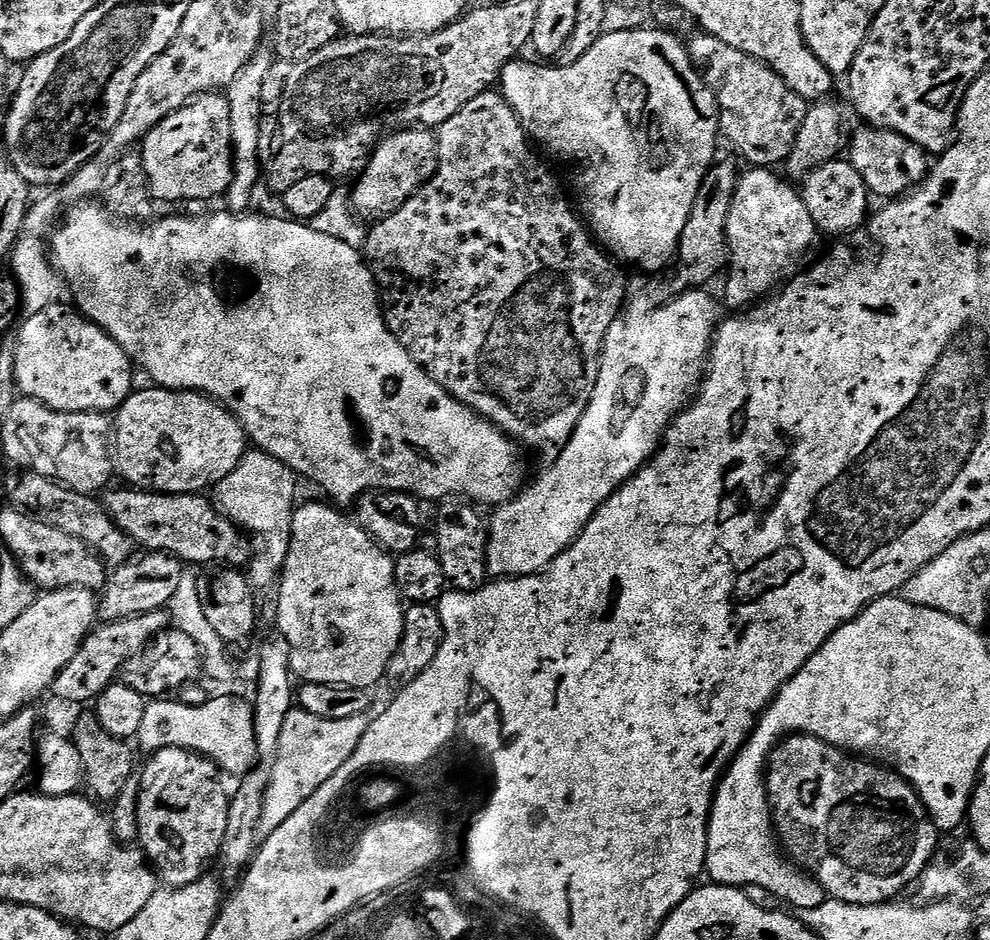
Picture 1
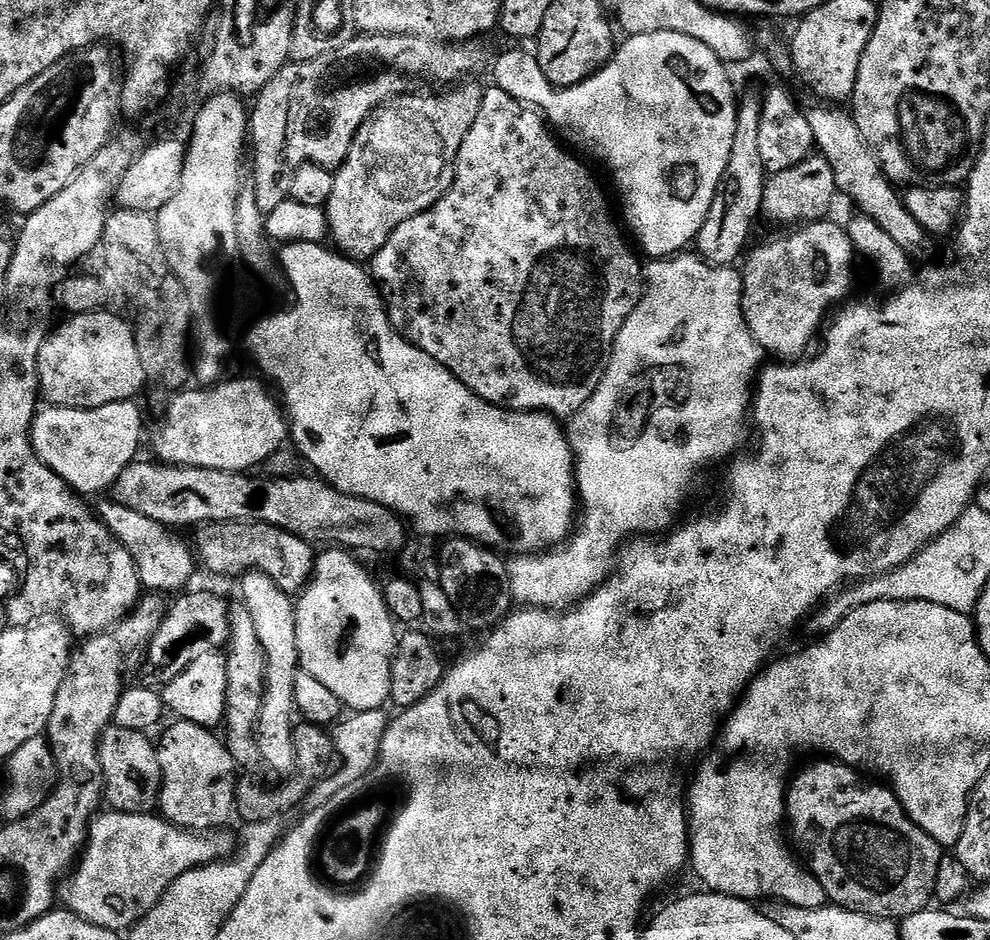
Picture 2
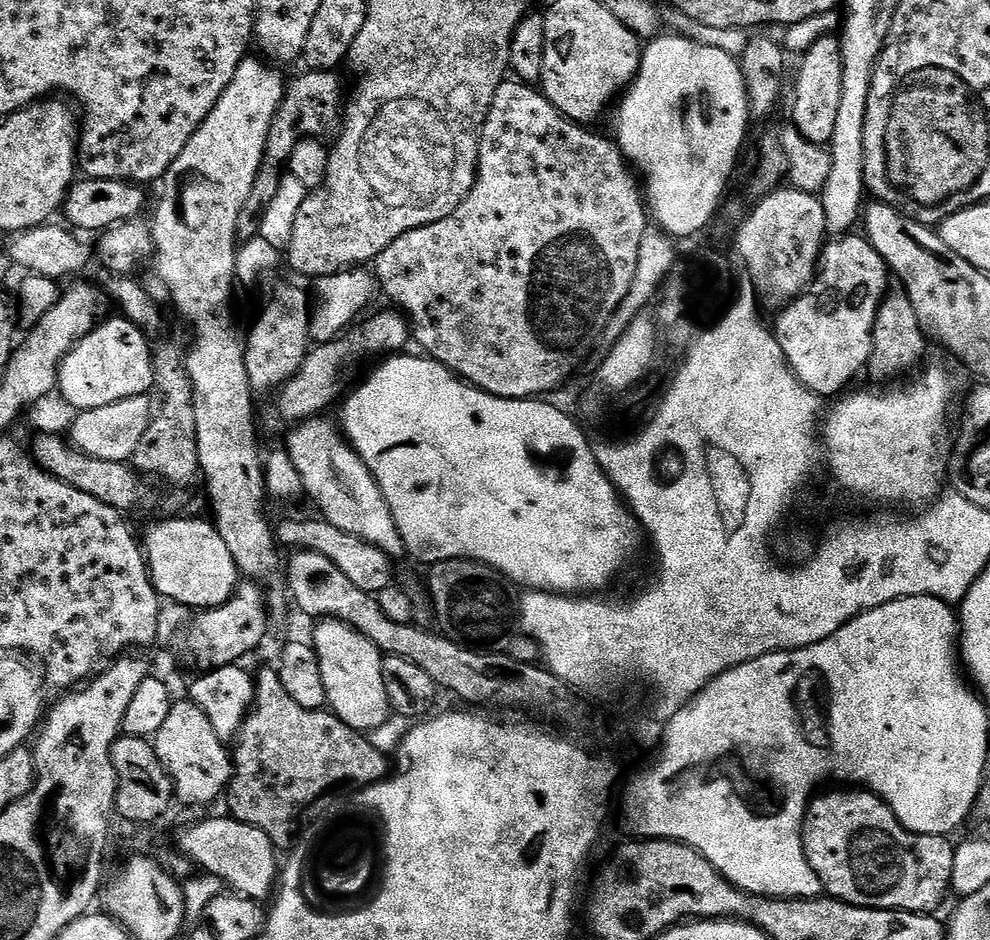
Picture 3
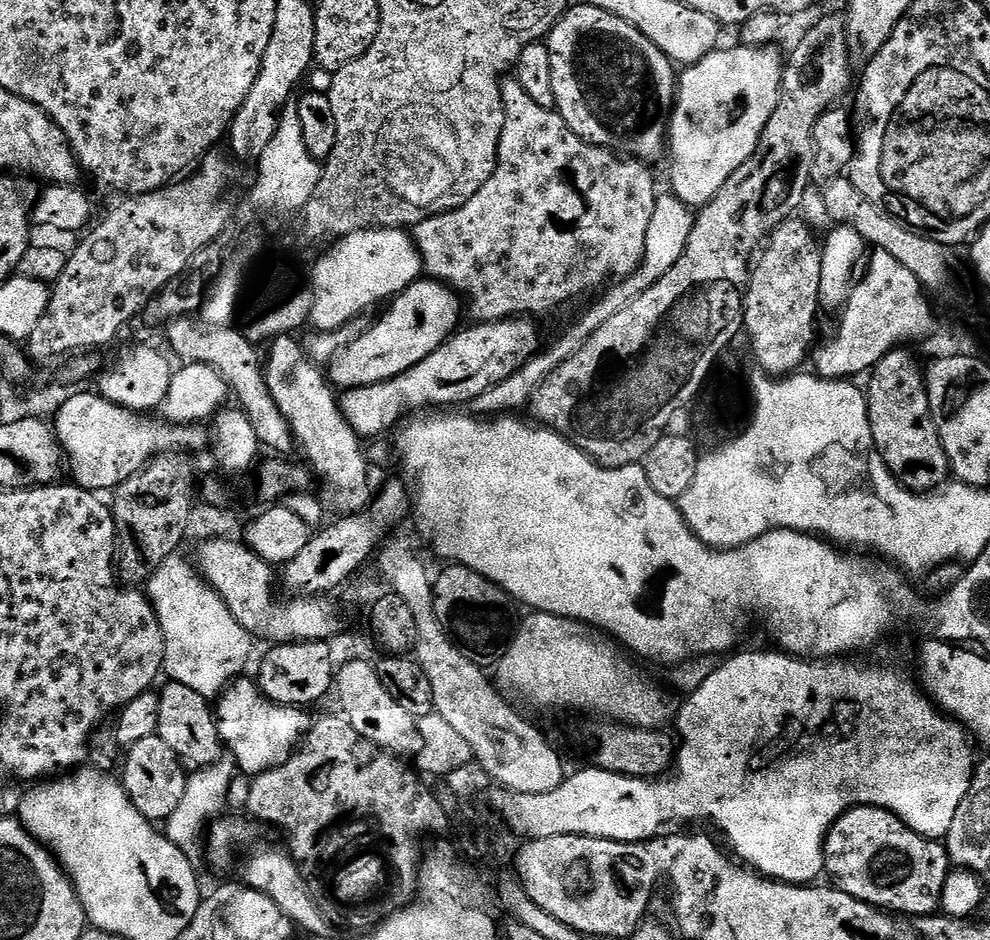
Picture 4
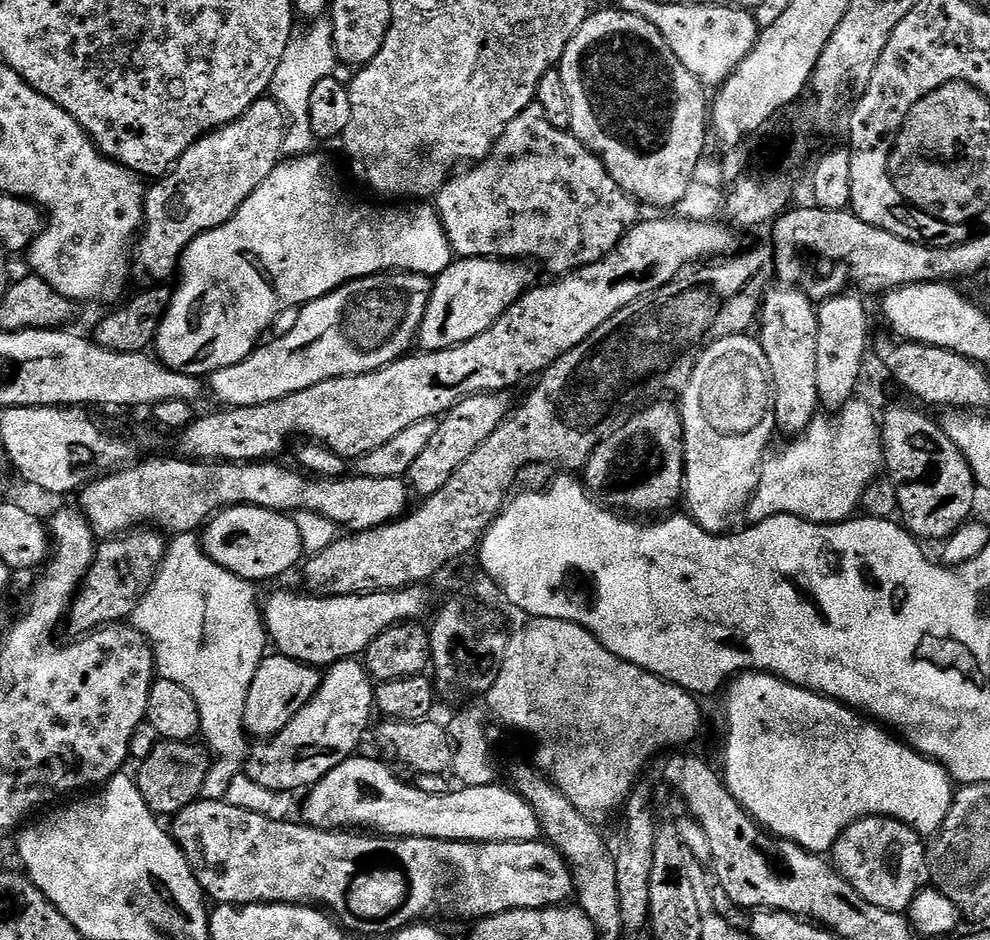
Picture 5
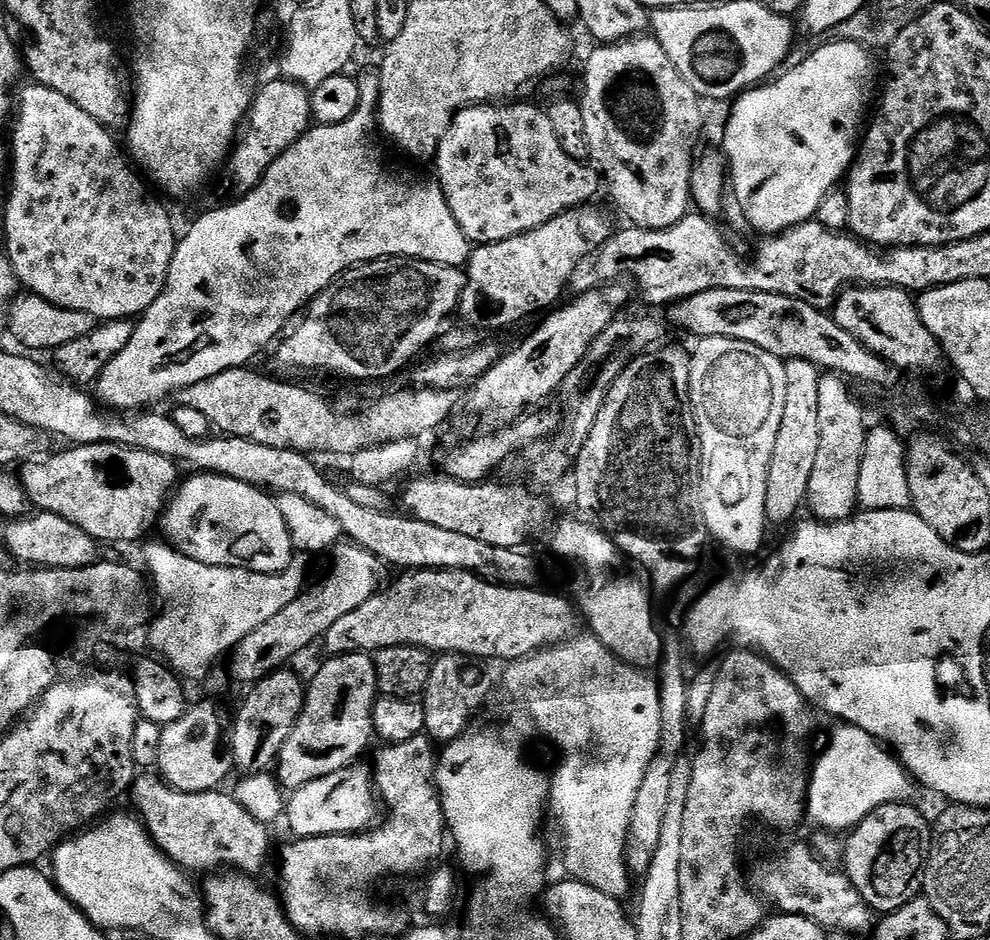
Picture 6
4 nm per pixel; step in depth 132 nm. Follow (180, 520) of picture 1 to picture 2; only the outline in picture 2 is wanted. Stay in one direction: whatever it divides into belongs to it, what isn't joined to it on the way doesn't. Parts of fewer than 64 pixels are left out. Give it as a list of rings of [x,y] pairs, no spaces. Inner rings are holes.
[[[201,524],[193,540],[195,559],[201,569],[216,576],[240,578],[245,573],[264,572],[285,595],[295,597],[304,591],[316,571],[317,553],[307,540],[298,538],[278,526],[266,524]]]

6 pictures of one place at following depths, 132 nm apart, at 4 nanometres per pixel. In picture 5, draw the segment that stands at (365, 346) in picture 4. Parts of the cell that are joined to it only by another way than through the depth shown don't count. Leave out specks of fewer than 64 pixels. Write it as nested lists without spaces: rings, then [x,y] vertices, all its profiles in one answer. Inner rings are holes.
[[[486,256],[456,258],[450,267],[435,277],[432,297],[426,306],[418,344],[425,352],[437,352],[470,342],[478,334],[486,334],[518,298],[533,287],[532,272],[527,263],[497,260]]]

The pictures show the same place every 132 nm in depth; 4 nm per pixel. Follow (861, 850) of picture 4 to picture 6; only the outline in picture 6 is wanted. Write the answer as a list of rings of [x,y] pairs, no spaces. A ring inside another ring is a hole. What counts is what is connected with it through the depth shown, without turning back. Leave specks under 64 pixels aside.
[[[897,802],[874,810],[862,823],[856,825],[851,833],[852,838],[848,844],[846,842],[846,874],[852,879],[853,886],[860,891],[869,908],[880,914],[898,911],[902,906],[917,899],[926,888],[926,873],[929,871],[930,857],[934,852],[934,832],[928,829],[927,818],[912,807],[916,806],[908,802]]]

